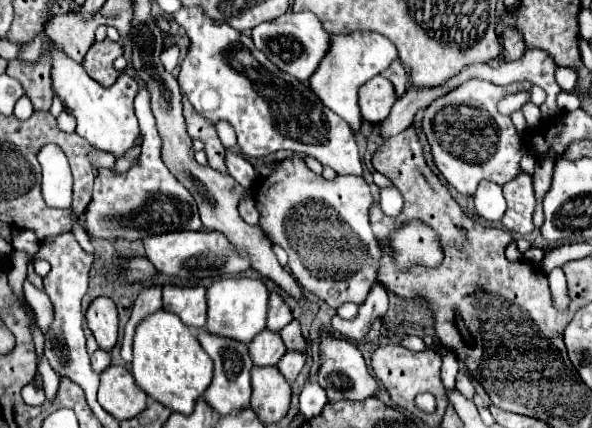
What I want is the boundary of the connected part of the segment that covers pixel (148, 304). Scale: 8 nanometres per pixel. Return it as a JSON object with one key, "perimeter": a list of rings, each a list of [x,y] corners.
{"perimeter":[[[148,287],[142,289],[142,293],[138,295],[134,309],[132,309],[132,317],[126,323],[126,331],[124,331],[124,339],[122,339],[122,359],[124,361],[132,361],[132,339],[134,339],[134,331],[136,327],[152,313],[162,309],[162,289],[160,287]]]}

